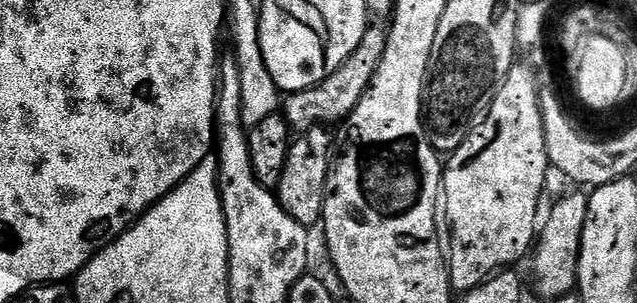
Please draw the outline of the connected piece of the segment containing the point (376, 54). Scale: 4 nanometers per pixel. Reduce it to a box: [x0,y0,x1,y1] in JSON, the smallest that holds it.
[284,29,386,132]

